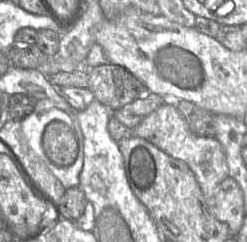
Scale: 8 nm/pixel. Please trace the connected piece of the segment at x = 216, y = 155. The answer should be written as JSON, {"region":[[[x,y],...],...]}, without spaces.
{"region":[[[164,103],[130,132],[151,142],[169,156],[186,163],[193,172],[206,201],[214,196],[220,183],[229,177],[227,158],[221,143],[215,137],[199,137],[193,134],[175,104]]]}

